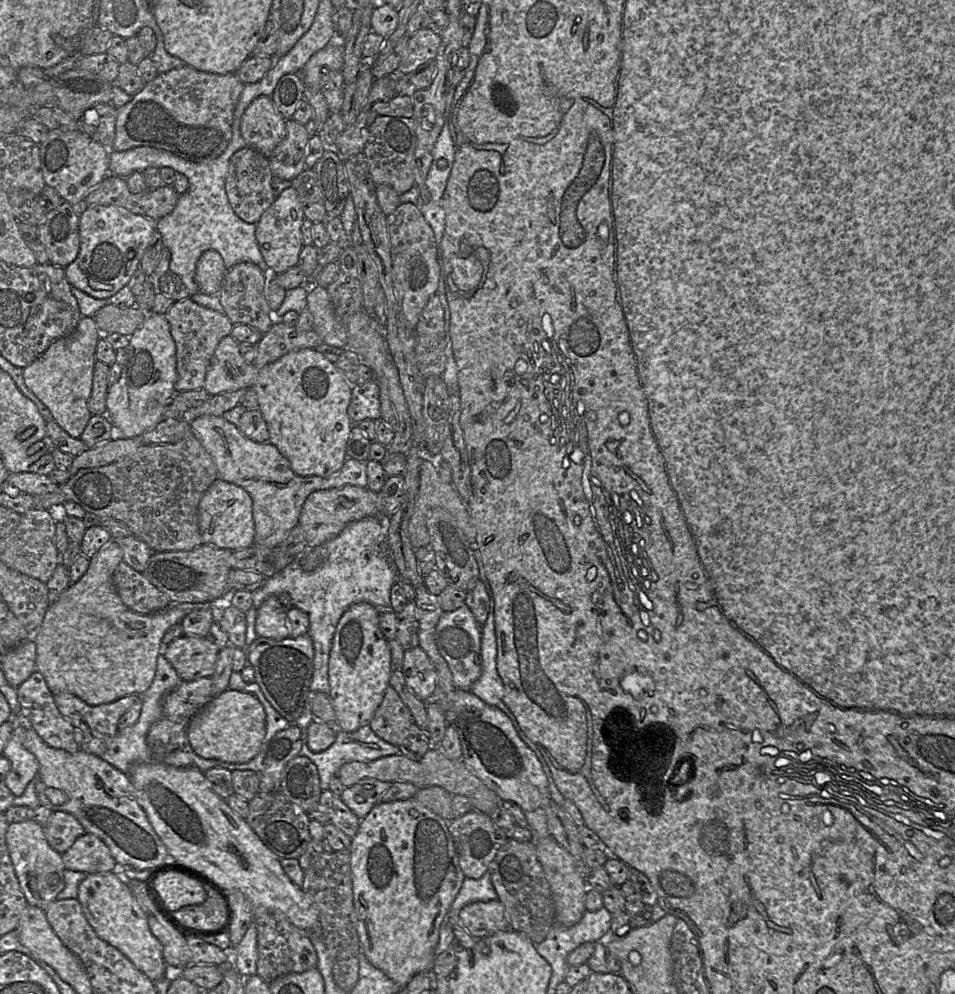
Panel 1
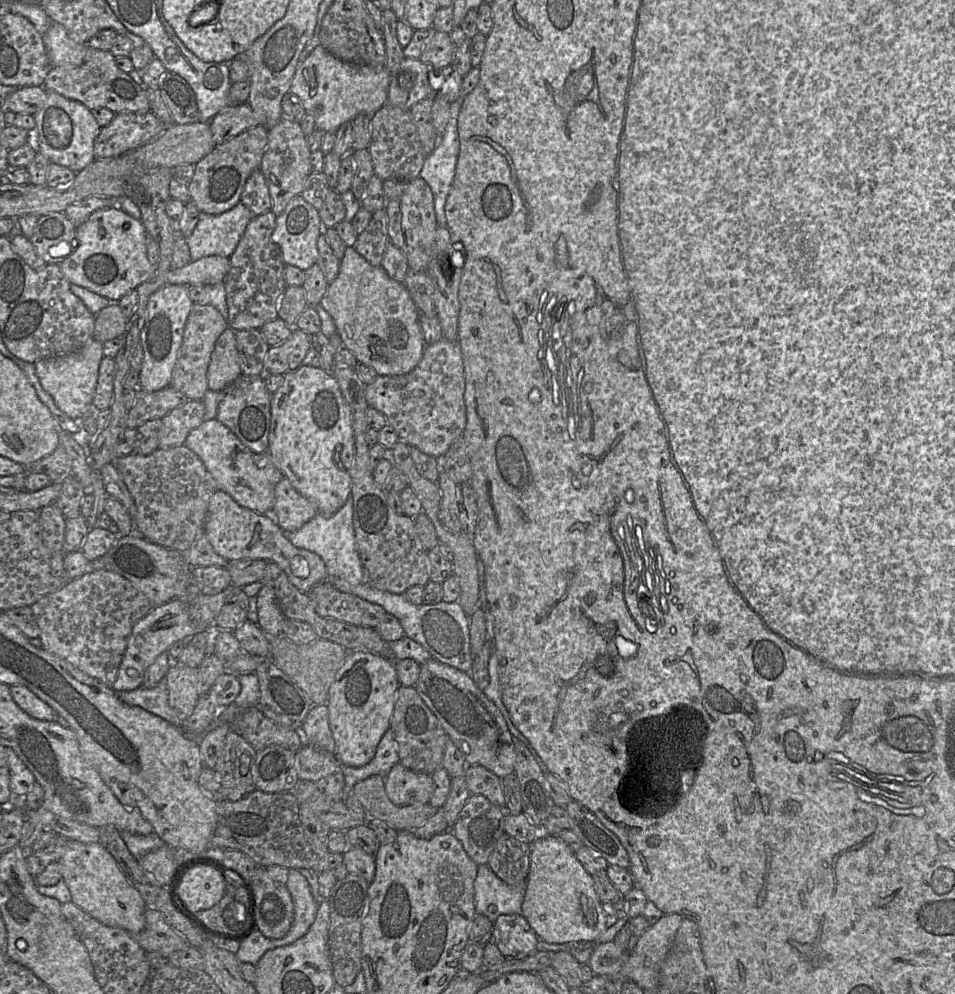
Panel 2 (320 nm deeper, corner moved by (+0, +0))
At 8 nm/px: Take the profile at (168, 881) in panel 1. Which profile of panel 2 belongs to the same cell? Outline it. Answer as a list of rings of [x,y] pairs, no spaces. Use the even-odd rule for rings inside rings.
[[[199,865],[185,874],[178,893],[191,911],[198,912],[217,904],[228,887],[217,869]]]

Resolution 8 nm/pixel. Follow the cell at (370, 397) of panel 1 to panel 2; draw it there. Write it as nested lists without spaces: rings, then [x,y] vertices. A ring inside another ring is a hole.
[[[444,337],[426,345],[422,359],[409,373],[377,375],[365,389],[368,406],[385,415],[399,440],[435,458],[442,457],[463,435],[467,420],[464,392],[461,348],[458,341],[449,341]]]

